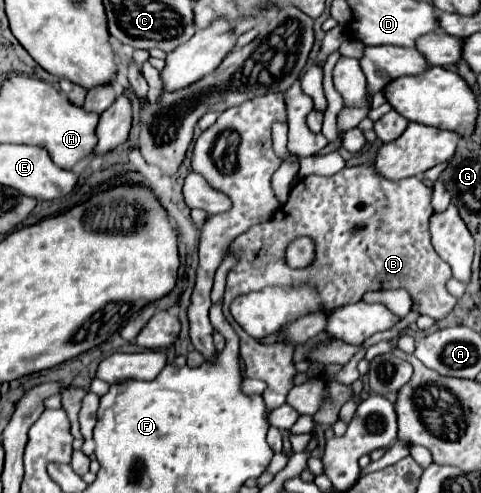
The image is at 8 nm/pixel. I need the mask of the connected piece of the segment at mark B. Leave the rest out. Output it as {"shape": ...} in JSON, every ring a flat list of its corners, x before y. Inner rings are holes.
{"shape":[[353,167,341,169,331,177,307,175,293,185,287,203,267,223,251,227,233,241,231,253,239,255,239,263,227,277,223,313,241,339,239,355,245,363,245,375,267,383,263,393,265,417,285,403,287,393,295,385,295,345,277,341,275,347,269,347,269,343,249,337,229,313,231,301,241,293,261,291,269,285,311,285,319,291,321,307,335,309,361,301,367,291,405,287,423,315,435,321,443,319,453,311,457,299,445,289,451,269,431,245,431,215,431,189,419,177,391,181,373,167],[297,237,311,237,315,241,315,259,305,269,289,269,285,265,285,249]]}

